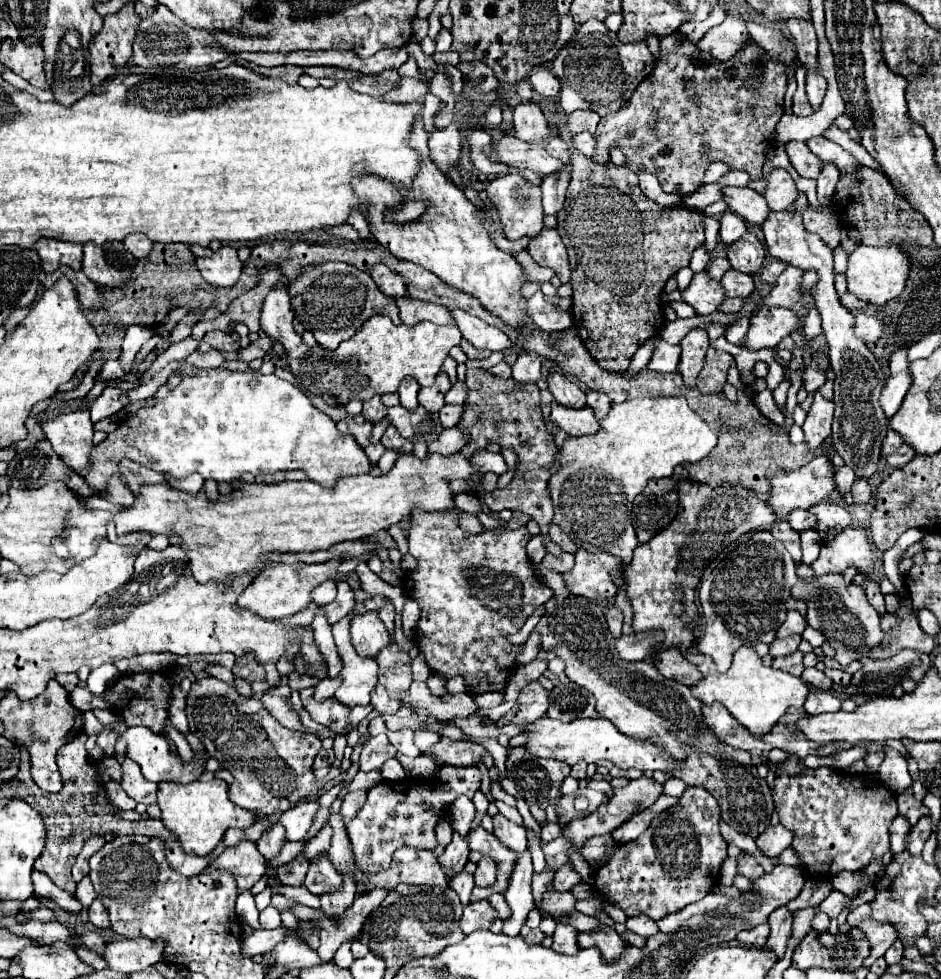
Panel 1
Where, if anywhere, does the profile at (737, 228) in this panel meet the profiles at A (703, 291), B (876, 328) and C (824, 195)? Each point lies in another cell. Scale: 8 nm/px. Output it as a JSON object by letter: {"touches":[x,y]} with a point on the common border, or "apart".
{"A":"apart","B":"apart","C":"apart"}

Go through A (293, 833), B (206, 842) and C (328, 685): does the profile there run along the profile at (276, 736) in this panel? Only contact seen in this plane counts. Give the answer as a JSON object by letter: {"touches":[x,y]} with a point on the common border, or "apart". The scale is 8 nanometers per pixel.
{"A":{"touches":[292,807]},"B":{"touches":[239,806]},"C":"apart"}

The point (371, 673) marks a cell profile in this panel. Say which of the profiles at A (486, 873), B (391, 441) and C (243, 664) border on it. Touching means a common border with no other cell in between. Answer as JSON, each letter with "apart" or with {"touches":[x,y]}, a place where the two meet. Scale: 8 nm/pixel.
{"A":"apart","B":"apart","C":"apart"}

